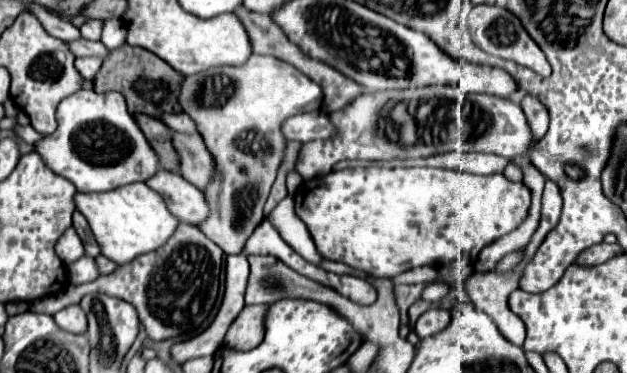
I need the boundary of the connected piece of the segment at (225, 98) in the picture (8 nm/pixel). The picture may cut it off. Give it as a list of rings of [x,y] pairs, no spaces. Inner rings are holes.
[[[252,55],[242,67],[214,67],[214,71],[202,71],[200,75],[186,77],[180,99],[184,113],[196,121],[206,147],[210,147],[210,153],[214,153],[216,159],[216,177],[210,183],[210,189],[206,189],[206,199],[212,213],[210,219],[200,225],[200,229],[208,239],[220,245],[224,253],[242,253],[246,239],[264,219],[262,209],[284,159],[288,141],[282,135],[282,123],[292,115],[318,111],[324,101],[322,87],[290,63],[284,63],[276,57]]]

